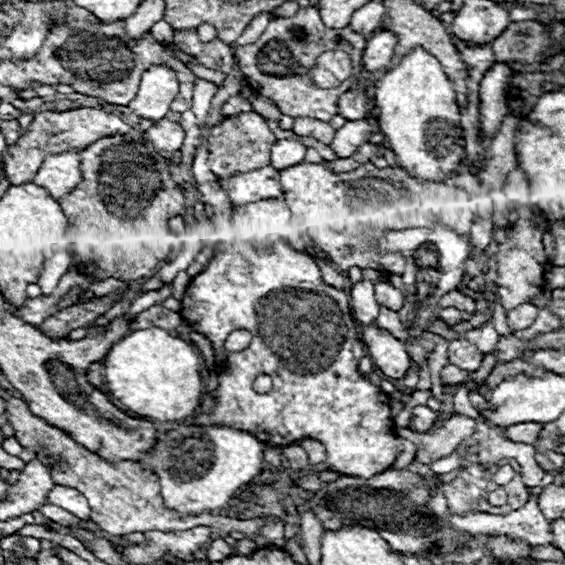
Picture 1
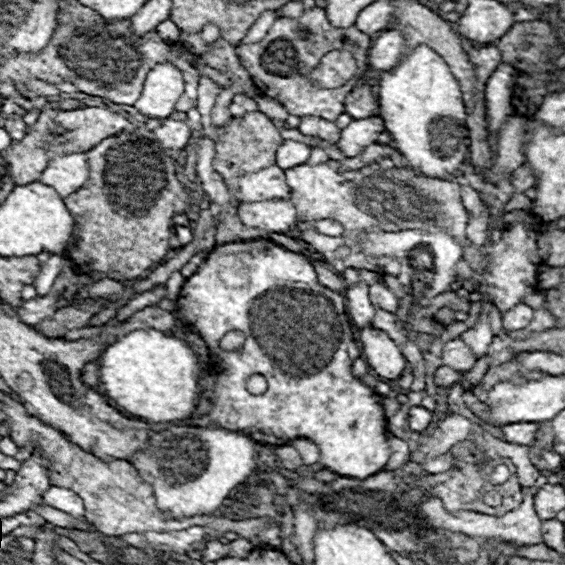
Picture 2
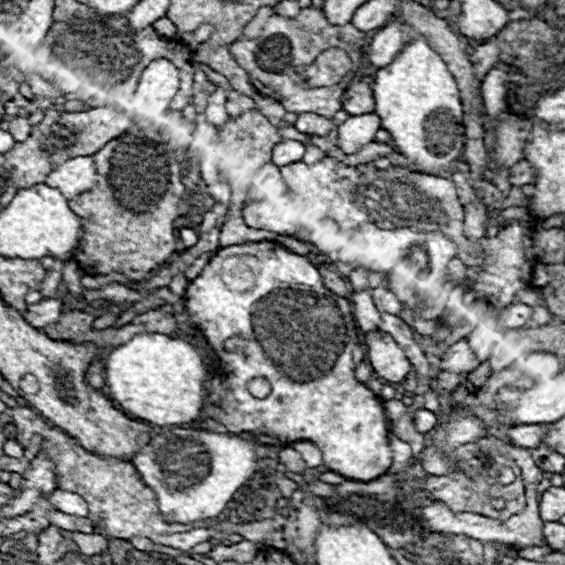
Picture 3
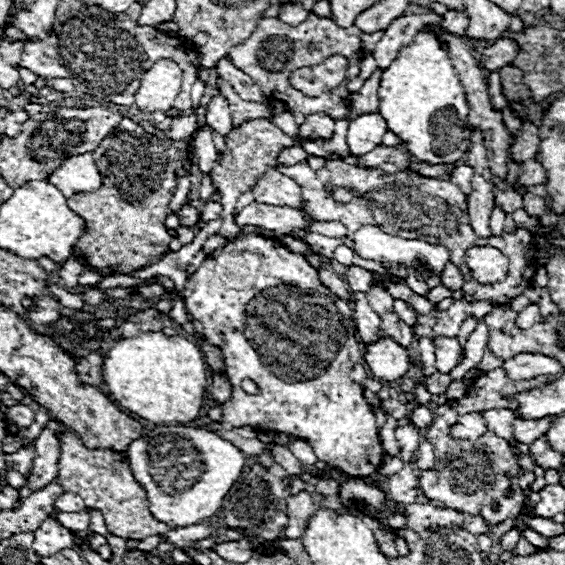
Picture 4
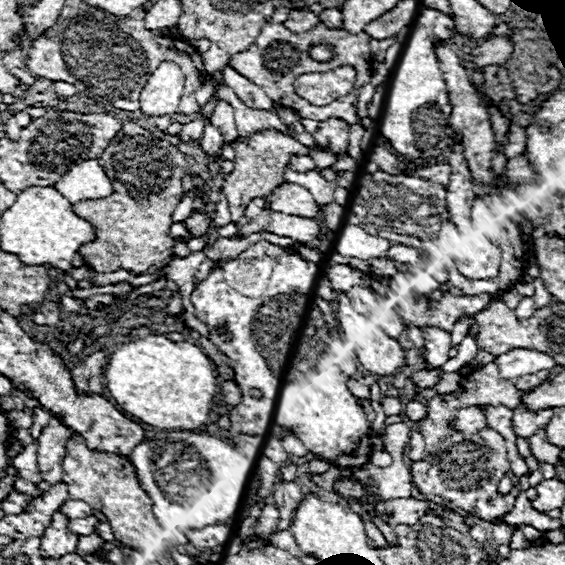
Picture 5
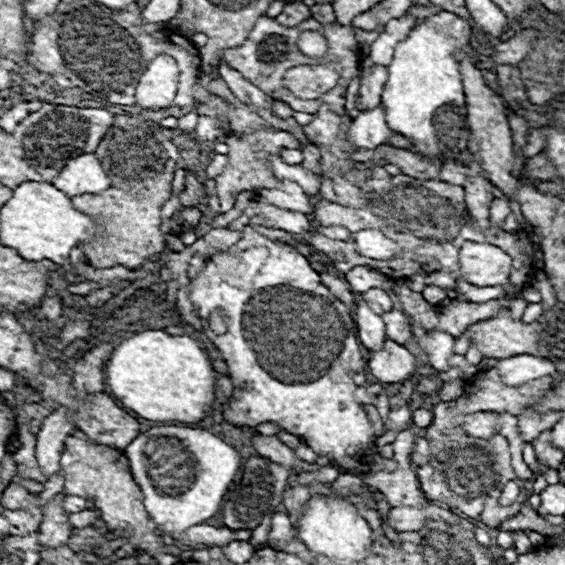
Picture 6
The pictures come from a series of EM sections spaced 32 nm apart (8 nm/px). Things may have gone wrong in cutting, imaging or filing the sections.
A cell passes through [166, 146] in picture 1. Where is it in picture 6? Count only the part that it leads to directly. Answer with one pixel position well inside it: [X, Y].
[186, 125]

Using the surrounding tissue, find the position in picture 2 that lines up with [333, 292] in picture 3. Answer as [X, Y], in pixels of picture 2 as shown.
[329, 289]

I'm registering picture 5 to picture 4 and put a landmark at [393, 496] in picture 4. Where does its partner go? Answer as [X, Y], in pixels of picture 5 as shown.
[385, 489]

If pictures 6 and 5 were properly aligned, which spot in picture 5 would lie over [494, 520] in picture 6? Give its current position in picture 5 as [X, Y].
[489, 514]

